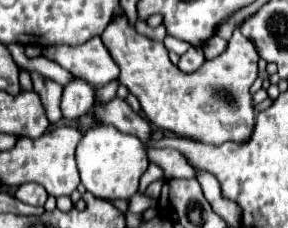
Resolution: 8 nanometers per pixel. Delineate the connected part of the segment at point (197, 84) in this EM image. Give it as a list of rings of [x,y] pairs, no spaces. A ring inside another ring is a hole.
[[[118,17],[102,33],[102,39],[120,67],[120,83],[138,97],[146,119],[162,131],[170,131],[182,139],[196,143],[222,145],[226,141],[246,143],[256,123],[256,109],[250,85],[258,75],[258,53],[254,45],[234,31],[228,49],[194,73],[184,73],[168,59],[162,43],[138,35],[126,17]]]

